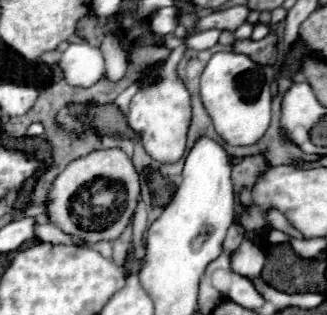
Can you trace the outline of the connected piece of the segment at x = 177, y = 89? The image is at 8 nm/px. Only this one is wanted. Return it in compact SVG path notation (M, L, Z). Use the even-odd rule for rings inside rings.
M180 44L170 52L168 60L160 68L160 80L152 86L140 88L138 94L132 98L130 112L128 112L128 124L142 136L142 144L146 152L162 164L174 164L184 156L188 128L192 122L190 92L176 72L176 66L182 60L184 52L186 52L186 44Z

